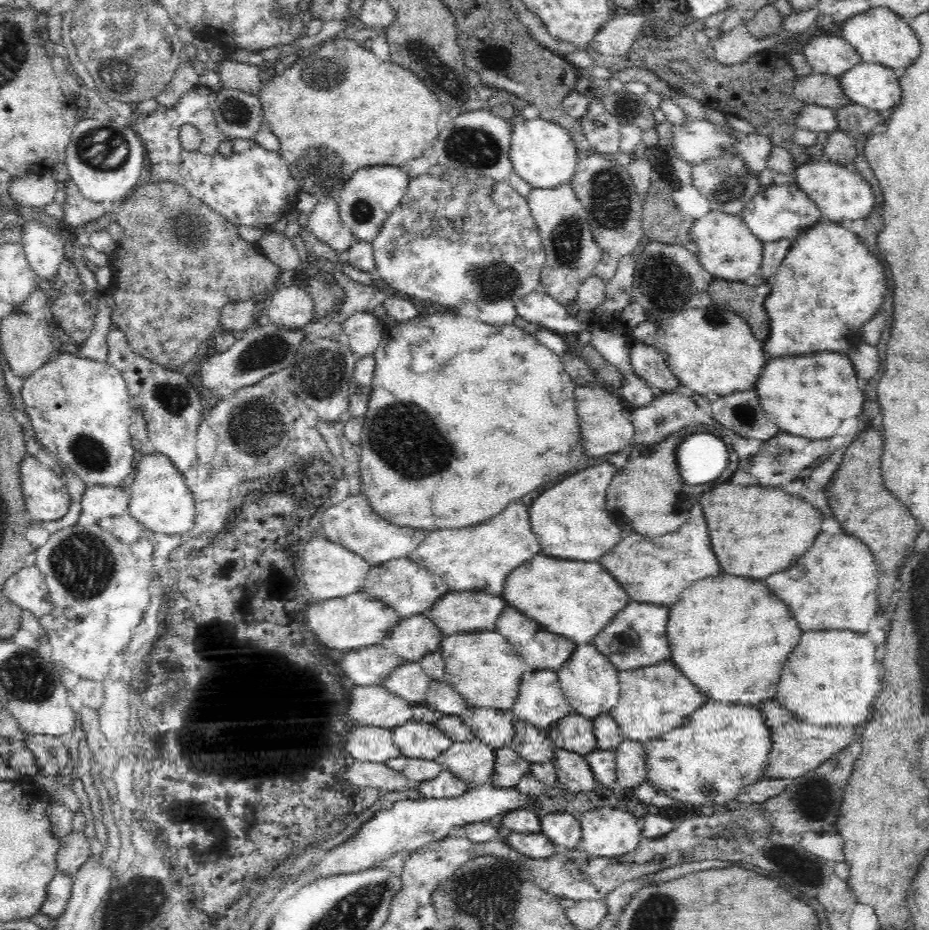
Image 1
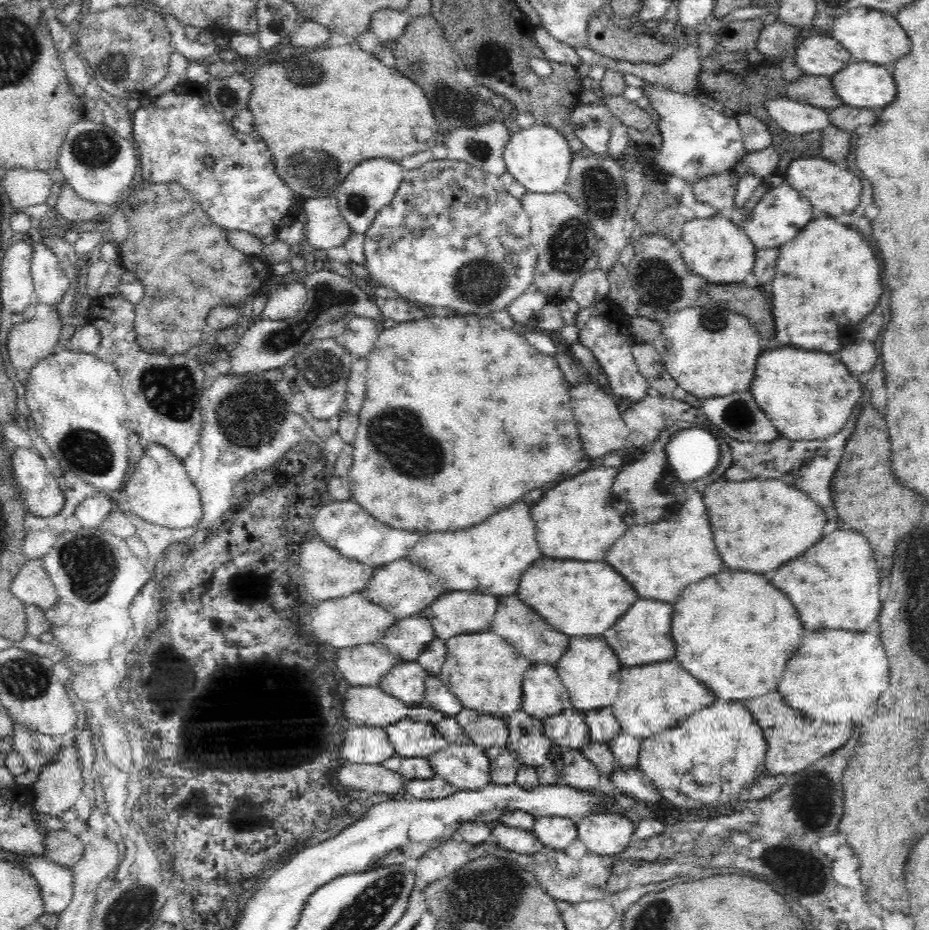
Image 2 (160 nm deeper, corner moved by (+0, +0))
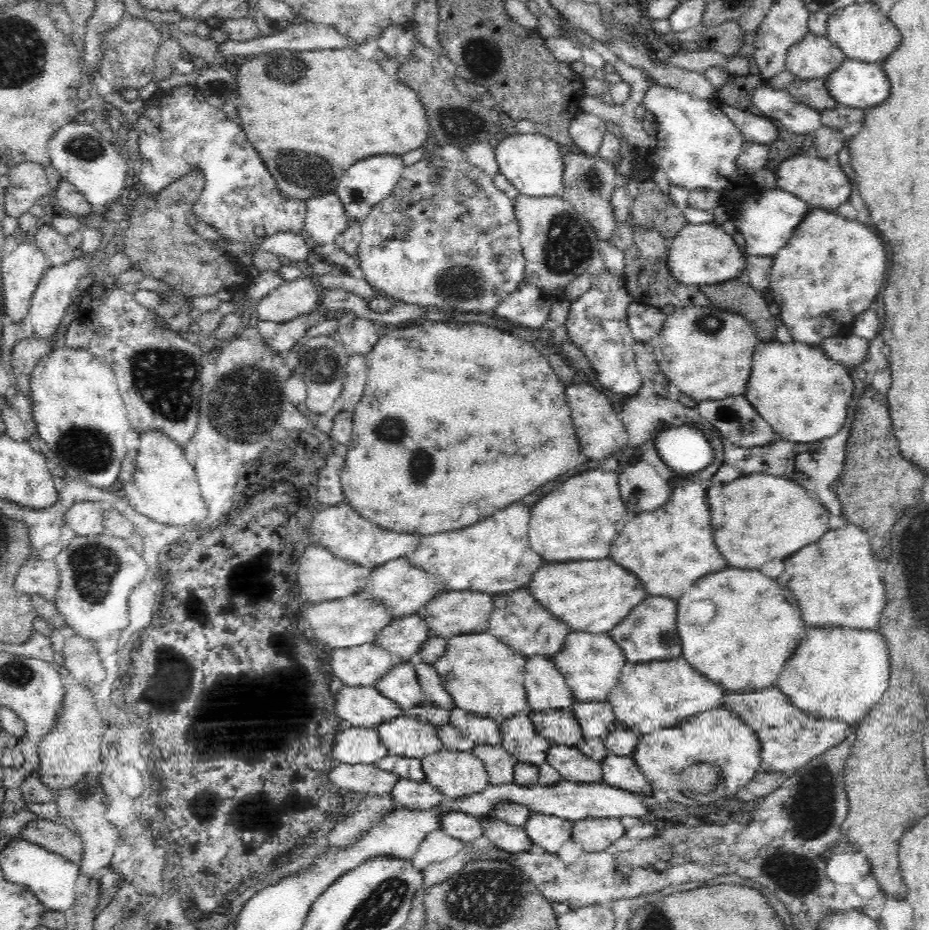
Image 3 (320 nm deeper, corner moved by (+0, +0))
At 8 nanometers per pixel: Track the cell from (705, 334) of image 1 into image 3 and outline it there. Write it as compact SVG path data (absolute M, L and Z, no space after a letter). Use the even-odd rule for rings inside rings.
M713 304L703 307L676 307L667 314L664 326L654 340L657 363L666 378L680 389L683 397L694 398L694 400L724 400L728 396L744 394L752 368L752 352L758 344L756 336L756 329L748 319L730 310Z

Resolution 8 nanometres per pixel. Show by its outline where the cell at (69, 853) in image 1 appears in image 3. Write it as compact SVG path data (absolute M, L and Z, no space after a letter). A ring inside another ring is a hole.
M36 818L28 821L20 833L26 840L61 854L70 862L81 864L84 852L82 837L66 825L54 823L49 819Z

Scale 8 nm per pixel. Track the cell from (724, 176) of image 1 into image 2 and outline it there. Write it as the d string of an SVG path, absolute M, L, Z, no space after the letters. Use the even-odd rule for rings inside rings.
M733 171L696 181L692 186L695 200L710 204L720 213L727 213L734 204L736 188L741 178Z

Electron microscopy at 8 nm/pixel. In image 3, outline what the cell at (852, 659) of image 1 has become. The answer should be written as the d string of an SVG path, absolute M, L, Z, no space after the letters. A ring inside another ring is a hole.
M846 627L832 628L832 630L810 628L806 630L802 644L798 644L796 652L784 664L784 670L778 676L778 686L790 698L792 704L806 710L808 714L814 714L818 718L828 718L828 720L836 718L836 720L854 724L854 722L862 722L866 714L872 710L872 706L882 698L882 694L889 687L890 675L889 646L886 639L878 632L872 632L872 630L858 632L856 628Z

